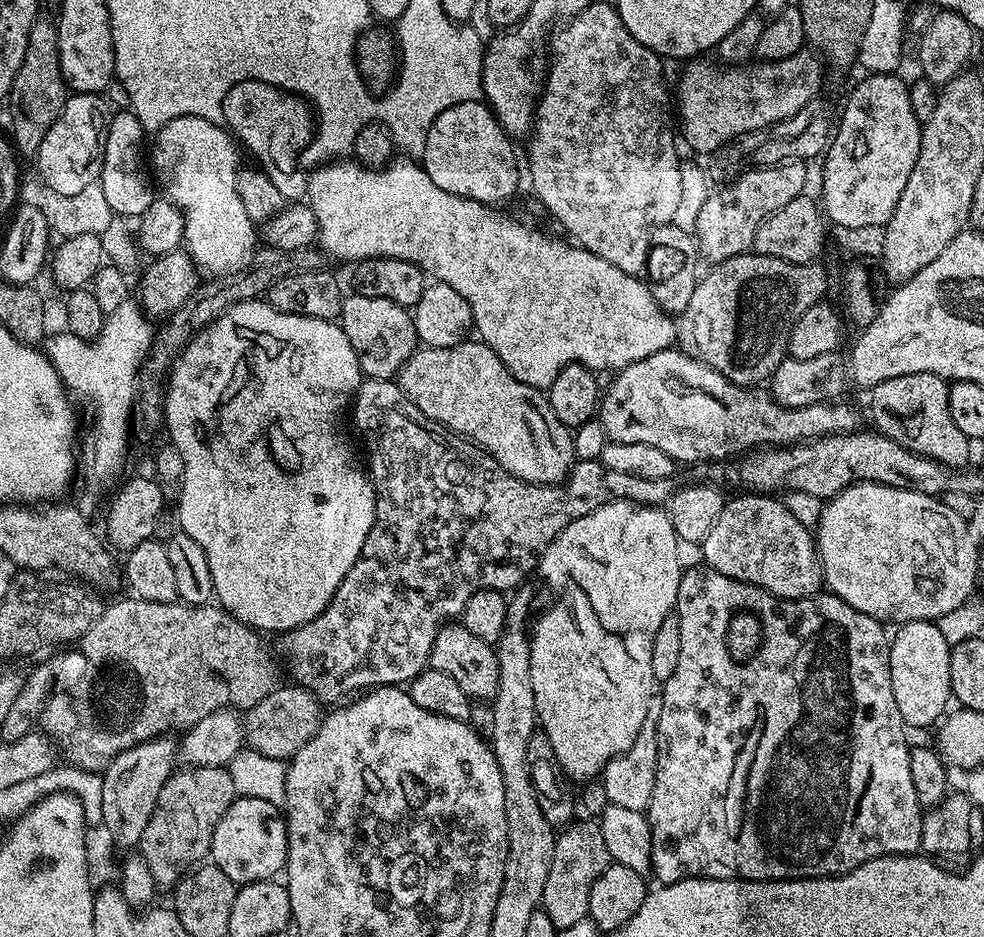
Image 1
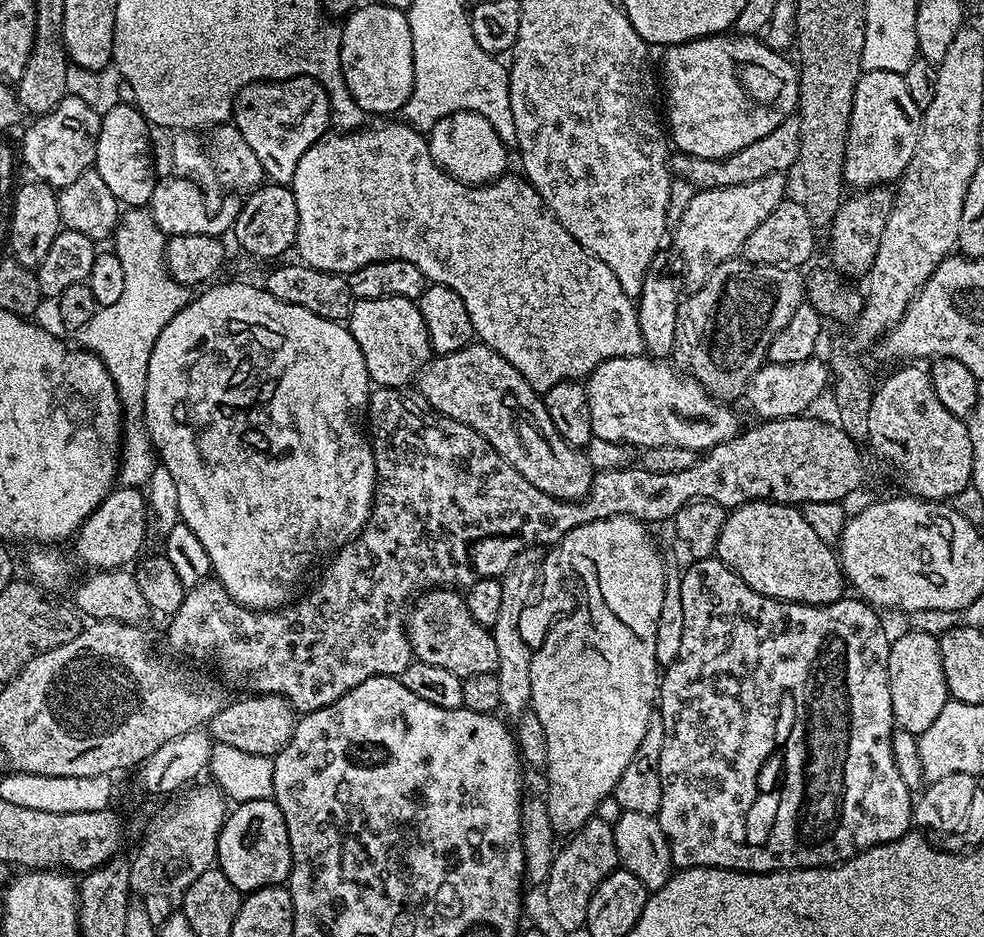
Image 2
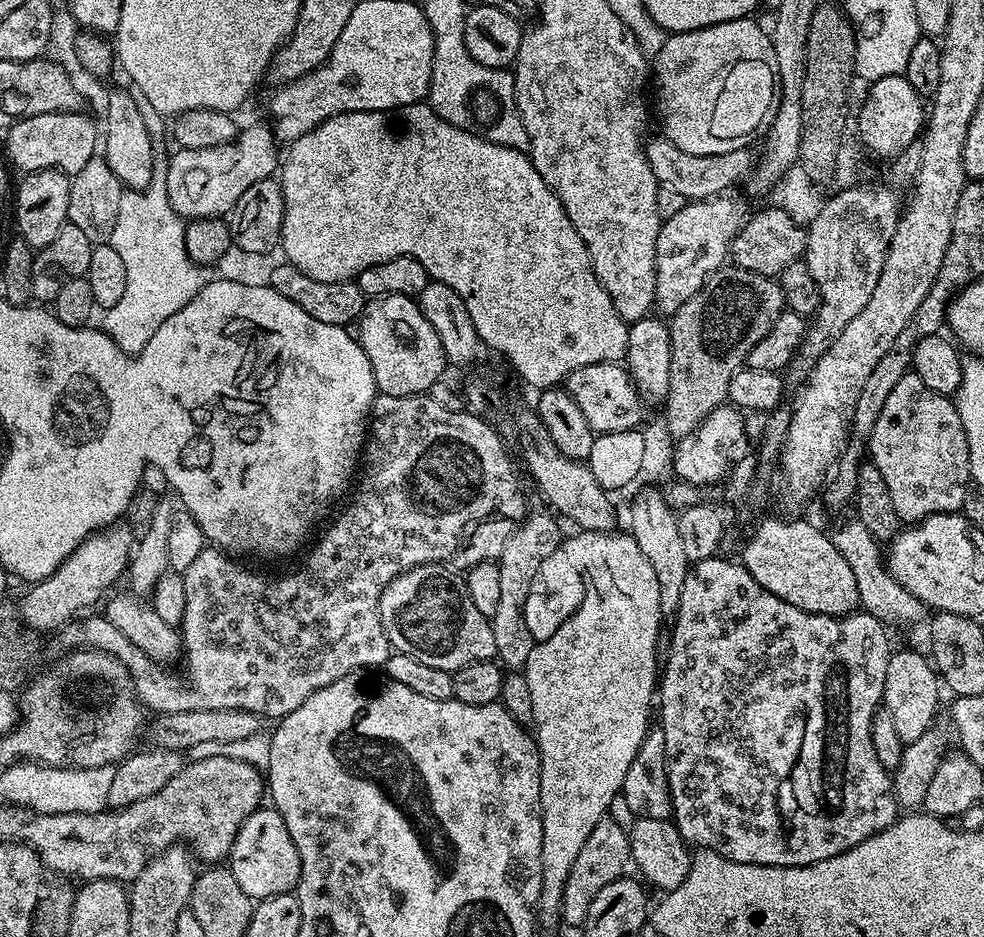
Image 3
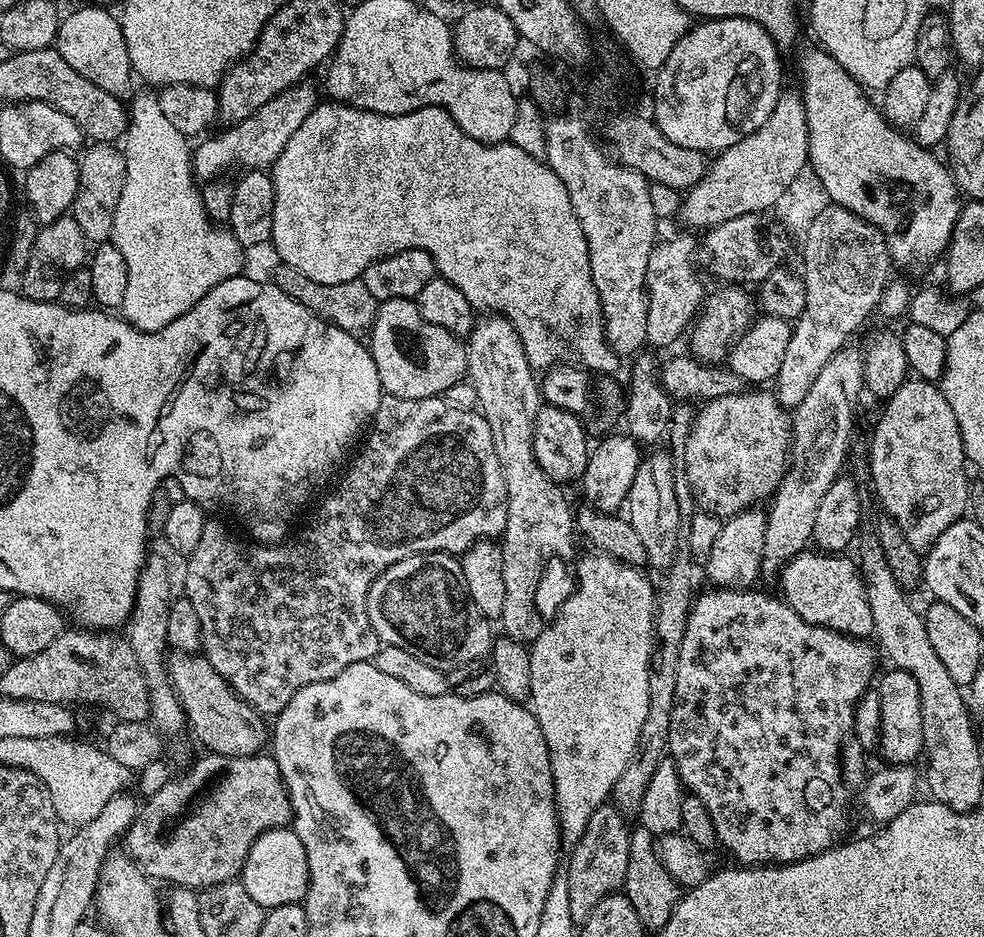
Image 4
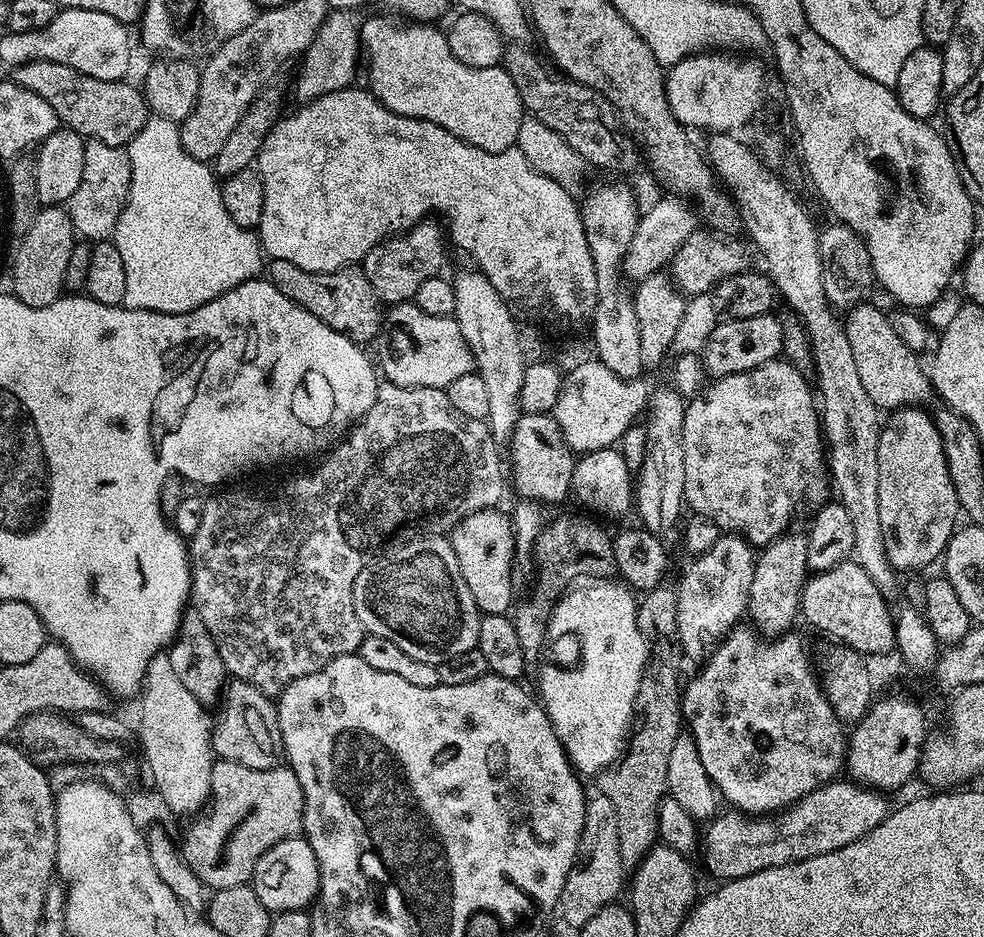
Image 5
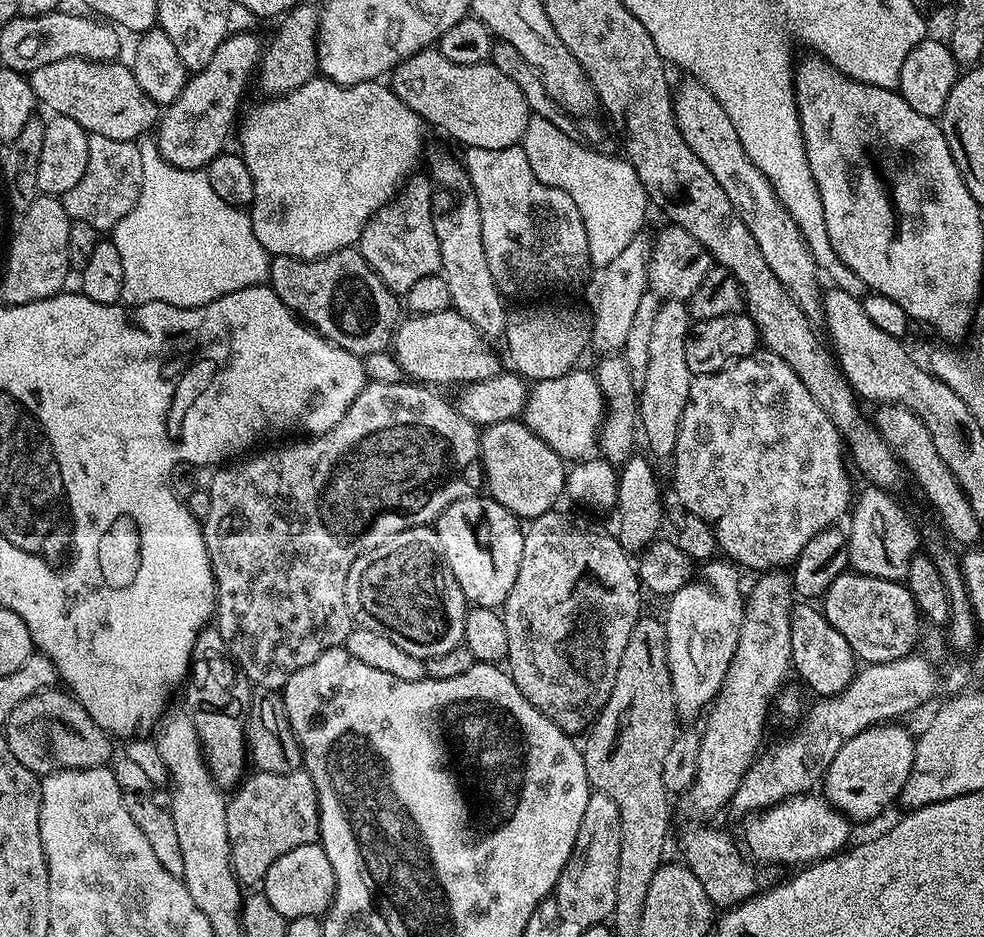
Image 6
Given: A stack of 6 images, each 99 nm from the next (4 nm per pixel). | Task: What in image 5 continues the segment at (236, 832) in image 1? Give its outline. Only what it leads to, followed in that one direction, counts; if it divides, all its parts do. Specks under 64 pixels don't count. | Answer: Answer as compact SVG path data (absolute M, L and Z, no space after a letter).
M298 835L278 842L278 846L270 846L270 850L258 858L250 883L268 912L275 914L307 909L320 894L318 858L314 858L310 842L303 835Z

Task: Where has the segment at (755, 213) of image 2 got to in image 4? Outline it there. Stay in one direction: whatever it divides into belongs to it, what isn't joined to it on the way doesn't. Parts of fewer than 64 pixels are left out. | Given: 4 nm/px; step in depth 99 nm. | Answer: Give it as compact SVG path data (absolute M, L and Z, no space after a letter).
M672 236L669 240L661 239L650 250L650 262L646 262L646 338L653 349L670 347L683 332L685 335L691 329L706 299L704 284L700 281L696 268L698 269L697 237Z

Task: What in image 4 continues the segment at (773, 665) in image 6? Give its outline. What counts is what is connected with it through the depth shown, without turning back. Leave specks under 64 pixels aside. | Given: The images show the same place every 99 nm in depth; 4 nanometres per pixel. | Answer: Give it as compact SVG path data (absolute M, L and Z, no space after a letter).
M859 347L837 350L819 371L814 386L791 413L792 446L790 463L775 495L766 508L766 546L761 573L775 577L789 560L812 544L814 518L826 490L845 471L848 447L852 444L852 422L856 418L856 399L864 387L864 353Z

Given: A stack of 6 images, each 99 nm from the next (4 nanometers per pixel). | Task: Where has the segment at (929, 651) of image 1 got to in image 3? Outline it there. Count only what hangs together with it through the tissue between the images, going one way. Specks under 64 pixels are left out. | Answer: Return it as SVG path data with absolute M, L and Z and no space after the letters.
M893 651L886 666L886 686L882 706L890 710L890 718L894 718L894 726L898 729L898 738L904 745L922 738L932 727L932 719L936 716L936 707L940 704L942 681L927 655L918 652Z

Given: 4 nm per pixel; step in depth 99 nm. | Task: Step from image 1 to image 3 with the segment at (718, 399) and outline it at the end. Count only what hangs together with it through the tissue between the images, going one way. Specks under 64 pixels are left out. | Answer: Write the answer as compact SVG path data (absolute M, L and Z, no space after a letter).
M598 362L594 366L578 366L578 370L569 374L566 387L570 398L574 398L582 414L586 414L586 422L590 422L593 433L630 431L641 427L645 405L623 363Z

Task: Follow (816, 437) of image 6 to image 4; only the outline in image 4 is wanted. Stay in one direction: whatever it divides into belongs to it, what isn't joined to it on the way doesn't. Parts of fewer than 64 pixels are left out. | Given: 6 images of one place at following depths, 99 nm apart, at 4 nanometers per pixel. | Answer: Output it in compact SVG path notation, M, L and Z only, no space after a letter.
M745 390L738 394L726 394L707 401L701 408L704 409L696 412L696 421L692 423L682 461L686 478L696 499L697 509L727 518L759 505L761 503L759 500L771 501L790 463L792 446L792 418L780 404L775 391Z

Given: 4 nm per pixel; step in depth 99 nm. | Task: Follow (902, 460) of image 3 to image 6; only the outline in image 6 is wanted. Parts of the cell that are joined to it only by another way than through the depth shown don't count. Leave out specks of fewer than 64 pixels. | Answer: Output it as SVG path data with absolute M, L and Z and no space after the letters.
M871 486L865 489L855 499L854 509L847 521L848 562L851 571L883 580L907 581L910 562L921 551L920 532L915 522L908 517L907 510L892 497L893 493L889 489Z

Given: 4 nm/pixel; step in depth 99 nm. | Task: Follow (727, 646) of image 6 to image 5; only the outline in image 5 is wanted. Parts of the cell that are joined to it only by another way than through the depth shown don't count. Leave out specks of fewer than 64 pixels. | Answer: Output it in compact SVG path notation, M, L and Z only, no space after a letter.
M721 534L710 550L691 561L692 565L685 570L684 577L678 580L678 638L687 659L689 656L699 661L707 657L724 635L745 619L756 558L753 545L745 537Z

